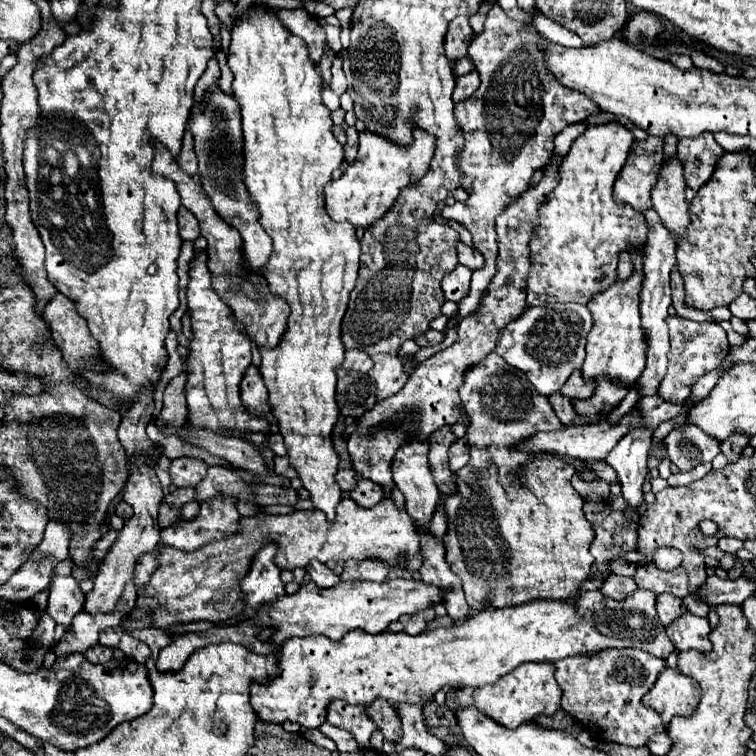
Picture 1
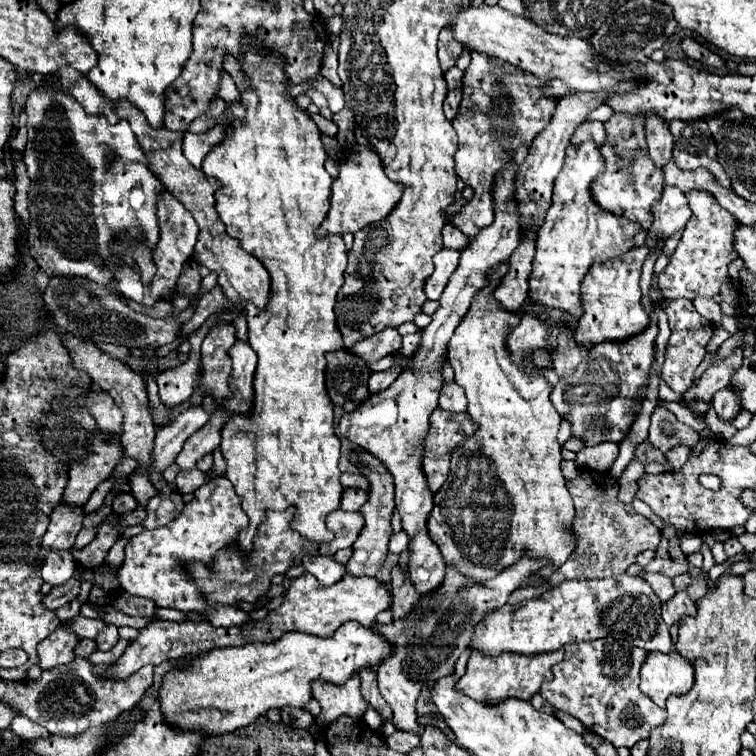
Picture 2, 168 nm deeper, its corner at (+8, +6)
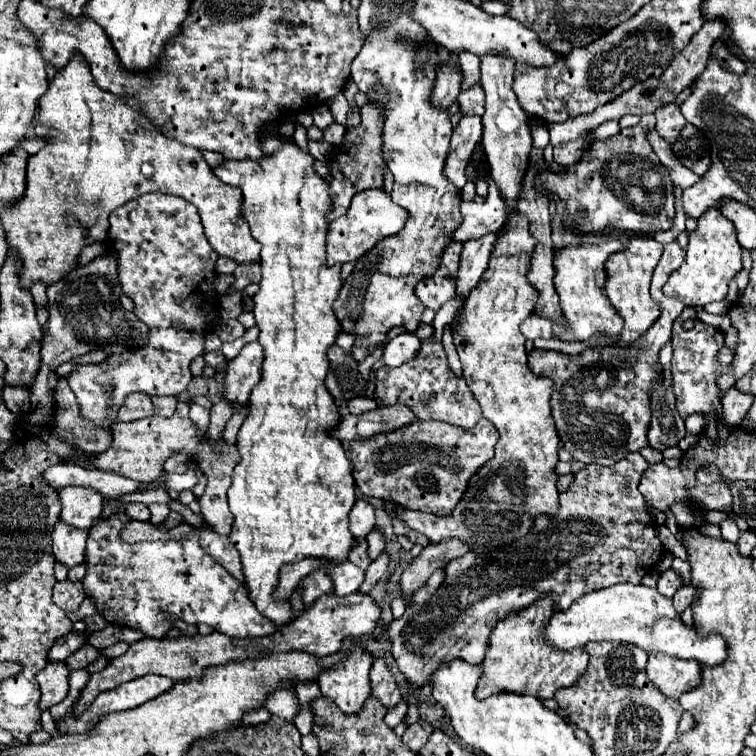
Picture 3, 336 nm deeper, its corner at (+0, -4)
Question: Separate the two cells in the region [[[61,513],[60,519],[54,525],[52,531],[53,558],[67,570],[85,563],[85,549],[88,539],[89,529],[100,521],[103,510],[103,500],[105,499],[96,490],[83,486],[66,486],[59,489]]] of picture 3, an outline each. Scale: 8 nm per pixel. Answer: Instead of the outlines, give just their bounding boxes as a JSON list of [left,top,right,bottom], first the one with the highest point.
[[59,486,105,530],[52,519,89,570]]

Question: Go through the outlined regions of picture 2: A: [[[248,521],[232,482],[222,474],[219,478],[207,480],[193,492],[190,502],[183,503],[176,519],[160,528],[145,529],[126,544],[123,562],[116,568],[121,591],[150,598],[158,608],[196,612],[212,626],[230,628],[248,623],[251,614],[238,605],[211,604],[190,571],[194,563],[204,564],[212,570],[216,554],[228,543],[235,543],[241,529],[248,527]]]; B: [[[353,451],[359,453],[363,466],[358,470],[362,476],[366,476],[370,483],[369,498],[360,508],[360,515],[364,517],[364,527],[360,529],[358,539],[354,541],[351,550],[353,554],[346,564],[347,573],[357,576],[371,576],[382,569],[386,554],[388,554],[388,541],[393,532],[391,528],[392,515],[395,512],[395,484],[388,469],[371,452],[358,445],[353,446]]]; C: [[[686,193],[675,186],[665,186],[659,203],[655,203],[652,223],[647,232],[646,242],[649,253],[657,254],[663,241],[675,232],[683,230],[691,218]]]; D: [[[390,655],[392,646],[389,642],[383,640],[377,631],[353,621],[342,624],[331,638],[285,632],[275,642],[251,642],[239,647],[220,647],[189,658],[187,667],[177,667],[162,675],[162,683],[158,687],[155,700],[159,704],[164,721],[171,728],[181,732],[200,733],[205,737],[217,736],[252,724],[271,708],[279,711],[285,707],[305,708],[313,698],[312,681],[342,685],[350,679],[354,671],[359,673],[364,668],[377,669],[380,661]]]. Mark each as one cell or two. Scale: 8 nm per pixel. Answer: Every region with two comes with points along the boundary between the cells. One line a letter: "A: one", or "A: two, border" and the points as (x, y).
A: one
B: one
C: one
D: one

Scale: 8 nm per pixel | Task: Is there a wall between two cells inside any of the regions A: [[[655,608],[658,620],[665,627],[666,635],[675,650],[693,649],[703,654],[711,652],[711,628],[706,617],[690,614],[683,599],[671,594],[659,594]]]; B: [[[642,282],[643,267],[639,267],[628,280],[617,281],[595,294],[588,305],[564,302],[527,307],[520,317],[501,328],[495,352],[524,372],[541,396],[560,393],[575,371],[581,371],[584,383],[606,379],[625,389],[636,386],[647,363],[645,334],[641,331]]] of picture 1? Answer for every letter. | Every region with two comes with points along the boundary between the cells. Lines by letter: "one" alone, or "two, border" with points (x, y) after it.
A: two, border (686, 610), (682, 616), (677, 617), (665, 627)
B: two, border (587, 305), (592, 324), (586, 337), (581, 370)

